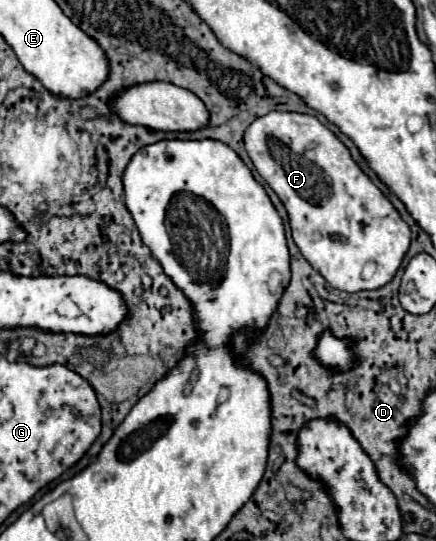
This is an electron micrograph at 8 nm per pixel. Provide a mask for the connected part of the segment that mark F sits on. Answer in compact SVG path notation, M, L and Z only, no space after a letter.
M269 111L245 129L243 141L255 169L283 201L289 213L293 239L301 249L301 255L325 277L329 285L355 293L363 289L379 289L393 279L409 249L411 229L379 187L359 169L349 149L333 131L329 131L315 115Z

